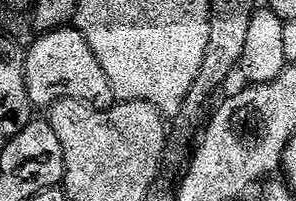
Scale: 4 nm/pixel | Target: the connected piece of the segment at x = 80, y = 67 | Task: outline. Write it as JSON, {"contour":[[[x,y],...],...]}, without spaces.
{"contour":[[[64,26],[44,32],[38,39],[32,48],[26,49],[27,60],[23,64],[25,86],[29,86],[29,98],[36,109],[50,109],[58,100],[79,100],[94,108],[112,108],[117,103],[113,86],[109,86],[109,78],[105,78],[105,70],[97,62],[97,54],[89,50],[89,42],[85,42],[78,28]]]}

